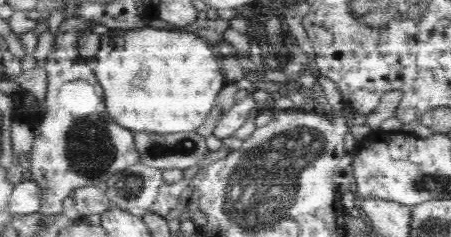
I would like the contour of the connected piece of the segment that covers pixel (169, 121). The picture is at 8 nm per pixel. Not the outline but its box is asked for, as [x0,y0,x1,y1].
[92,27,224,134]

